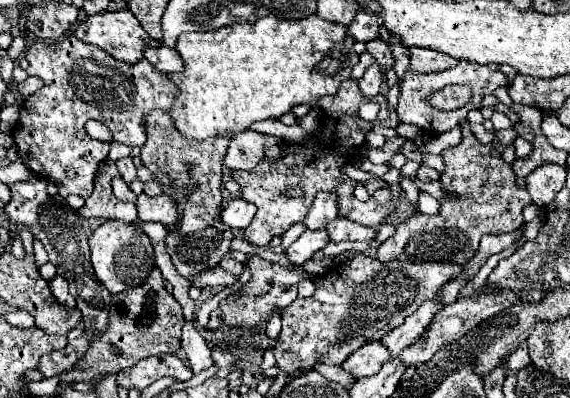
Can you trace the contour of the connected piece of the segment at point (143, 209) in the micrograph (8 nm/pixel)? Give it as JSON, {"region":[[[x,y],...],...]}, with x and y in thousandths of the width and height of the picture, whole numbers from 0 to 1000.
{"region":[[[249,485],[239,500],[239,525],[246,525],[246,555],[288,555],[298,580],[309,575],[312,530],[309,505],[302,495],[295,490],[260,495],[256,485]]]}

